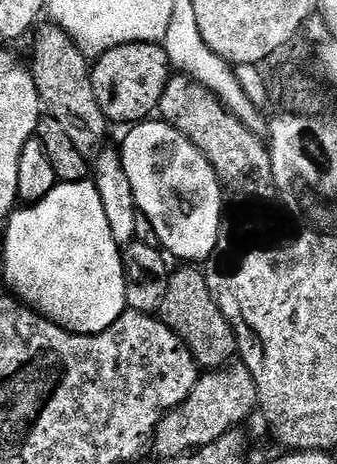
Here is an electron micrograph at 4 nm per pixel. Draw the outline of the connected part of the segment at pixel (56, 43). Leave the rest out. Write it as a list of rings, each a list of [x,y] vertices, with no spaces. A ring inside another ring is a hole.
[[[54,24],[48,27],[40,32],[35,42],[35,63],[30,63],[29,69],[35,76],[46,113],[65,124],[65,132],[73,136],[79,148],[91,152],[94,146],[102,144],[109,127],[109,119],[104,116],[91,83],[92,63],[65,31]]]

